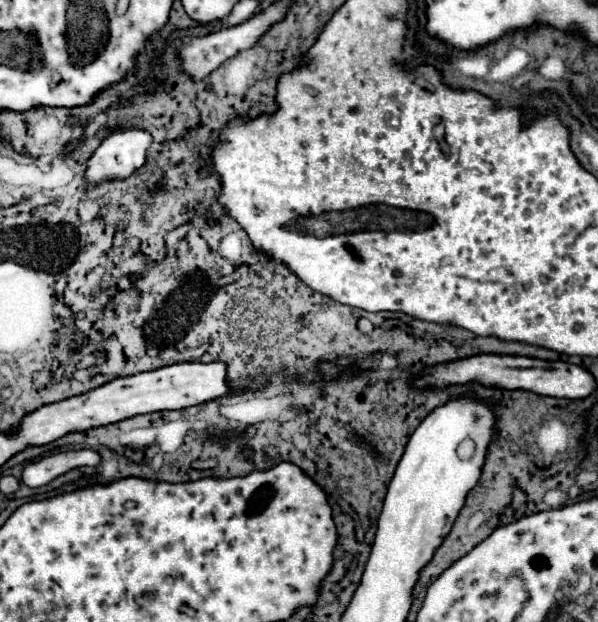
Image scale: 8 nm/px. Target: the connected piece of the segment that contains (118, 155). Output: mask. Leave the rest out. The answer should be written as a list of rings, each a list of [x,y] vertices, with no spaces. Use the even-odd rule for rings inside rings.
[[[116,125],[112,129],[108,129],[108,133],[102,139],[102,143],[98,145],[98,149],[86,161],[86,171],[84,171],[86,183],[88,185],[98,185],[98,181],[106,183],[106,181],[124,181],[124,179],[128,179],[134,171],[144,167],[146,151],[148,151],[150,145],[152,145],[152,135],[144,129],[136,129],[136,127],[126,129],[122,125]]]

